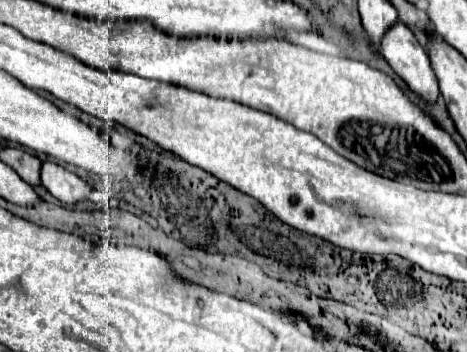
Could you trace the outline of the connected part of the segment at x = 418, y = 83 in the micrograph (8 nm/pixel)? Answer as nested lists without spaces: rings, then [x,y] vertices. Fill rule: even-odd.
[[[396,20],[382,36],[382,54],[392,70],[422,98],[436,102],[440,98],[438,80],[430,68],[426,48],[420,46],[412,30]]]

